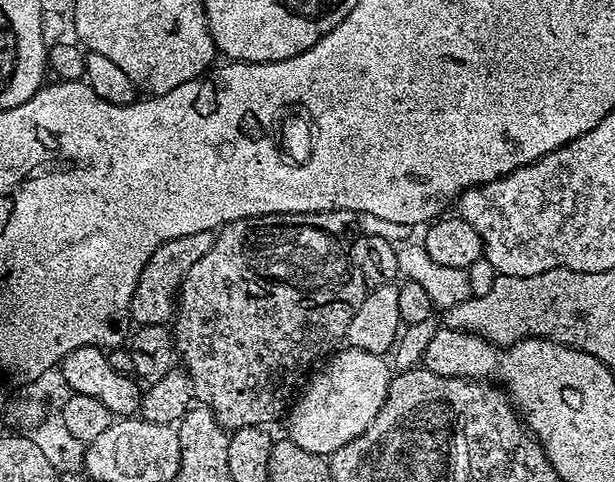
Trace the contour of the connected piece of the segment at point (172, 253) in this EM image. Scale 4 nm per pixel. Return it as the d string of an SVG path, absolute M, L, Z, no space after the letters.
M212 233L182 235L182 239L164 241L162 247L154 251L138 279L130 303L130 317L137 326L168 325L173 320L182 279L188 274L190 267L194 267L194 263L198 263L198 259L202 259L202 255L210 251L213 240Z

